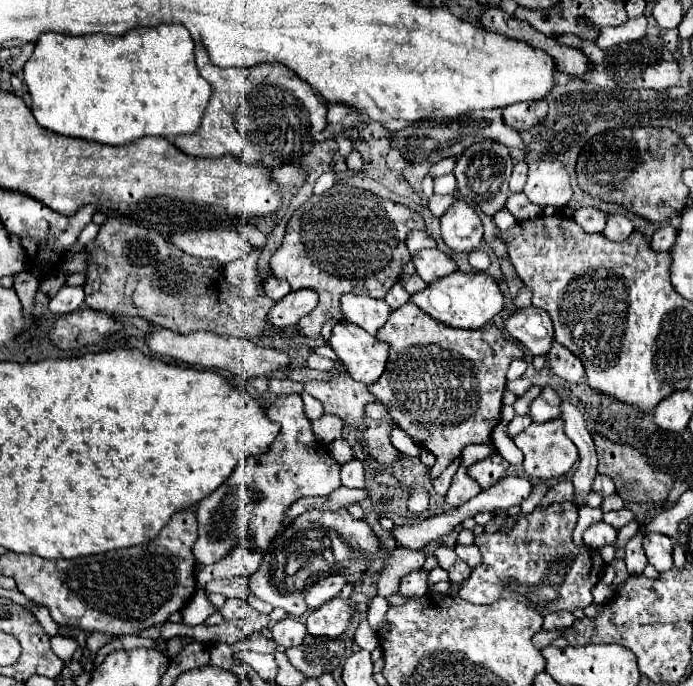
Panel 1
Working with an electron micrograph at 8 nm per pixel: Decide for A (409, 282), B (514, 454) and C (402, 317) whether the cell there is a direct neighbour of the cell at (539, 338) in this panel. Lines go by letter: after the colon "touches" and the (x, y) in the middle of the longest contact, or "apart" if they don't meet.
A: apart
B: apart
C: touches (512, 338)

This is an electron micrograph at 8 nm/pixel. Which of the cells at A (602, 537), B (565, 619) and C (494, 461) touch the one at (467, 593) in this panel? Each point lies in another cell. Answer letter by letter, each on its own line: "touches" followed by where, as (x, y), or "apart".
A: touches (591, 547)
B: touches (559, 611)
C: apart

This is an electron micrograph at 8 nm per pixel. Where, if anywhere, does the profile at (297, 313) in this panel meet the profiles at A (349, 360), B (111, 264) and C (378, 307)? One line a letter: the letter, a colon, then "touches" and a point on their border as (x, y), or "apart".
A: apart
B: touches (268, 312)
C: apart

